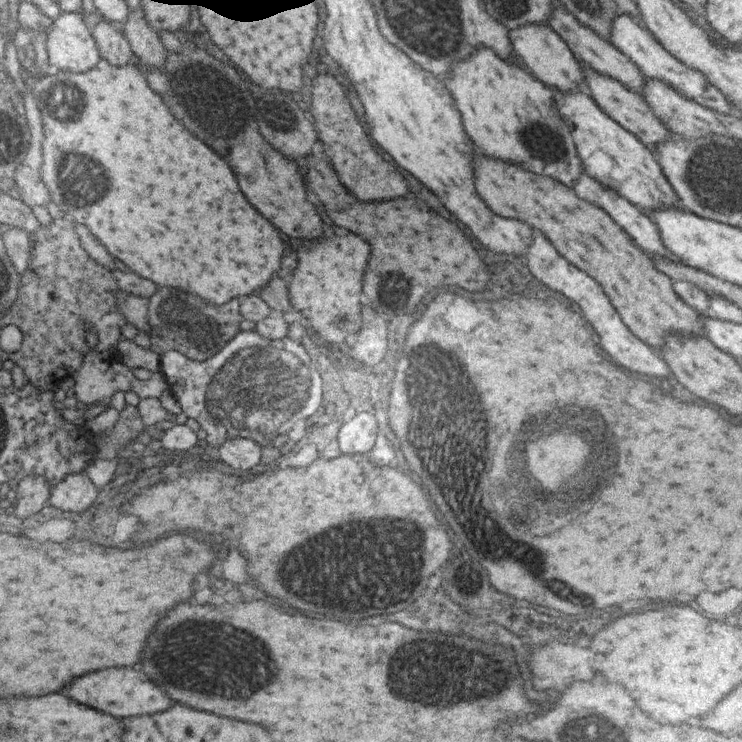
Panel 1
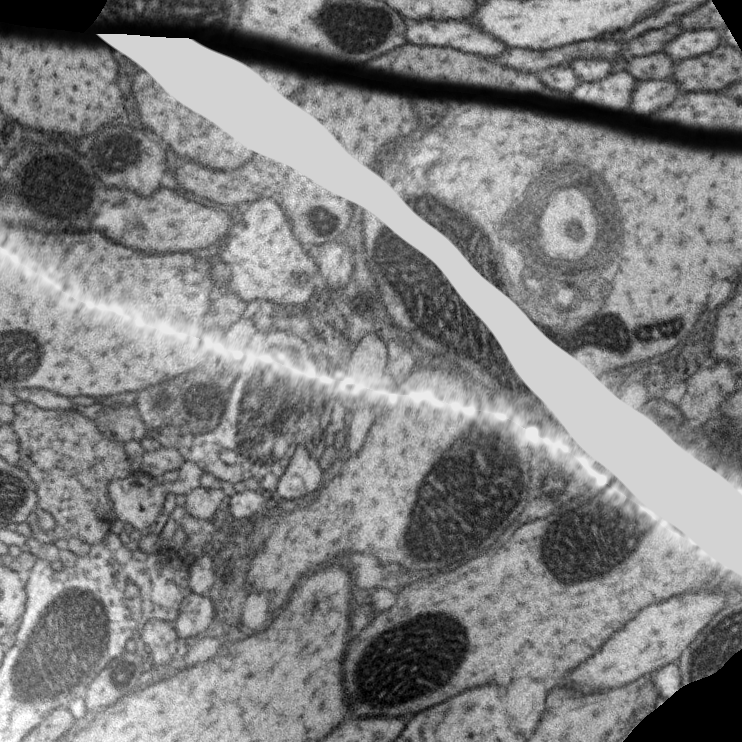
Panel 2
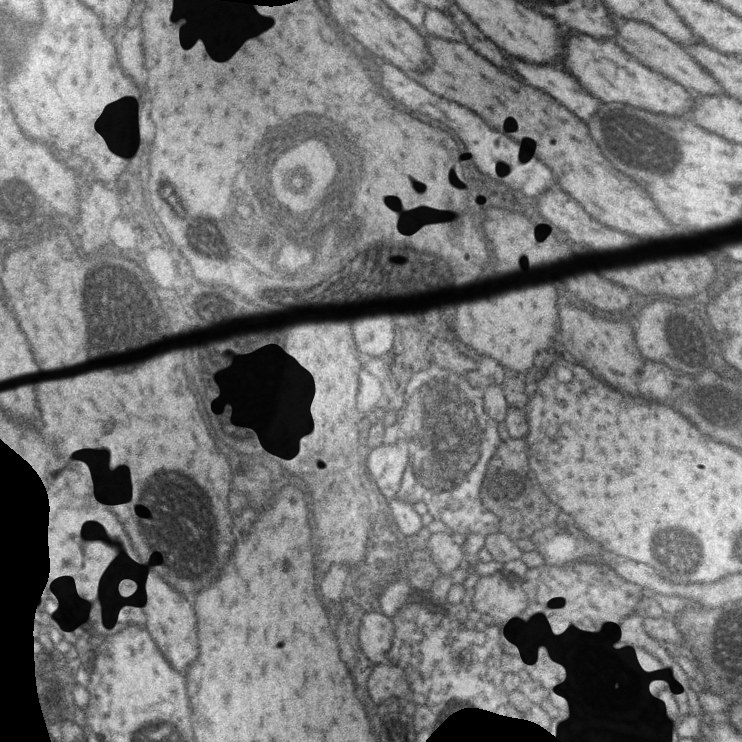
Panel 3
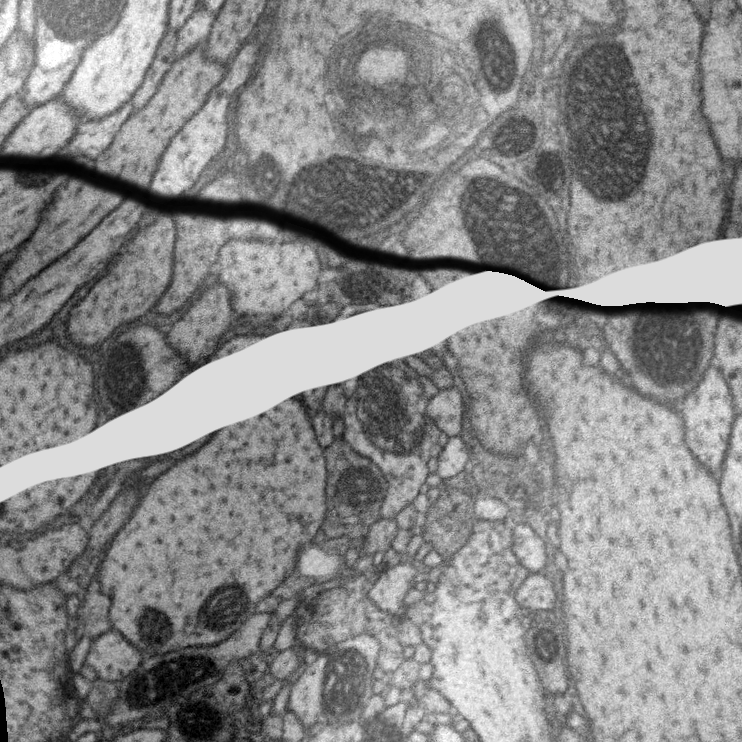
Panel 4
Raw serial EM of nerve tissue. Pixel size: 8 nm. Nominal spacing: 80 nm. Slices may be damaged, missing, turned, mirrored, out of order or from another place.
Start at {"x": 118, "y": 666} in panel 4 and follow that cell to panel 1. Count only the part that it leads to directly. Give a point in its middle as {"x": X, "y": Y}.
{"x": 70, "y": 46}

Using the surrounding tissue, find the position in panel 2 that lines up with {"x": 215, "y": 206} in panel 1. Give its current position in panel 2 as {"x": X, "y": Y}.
{"x": 109, "y": 284}

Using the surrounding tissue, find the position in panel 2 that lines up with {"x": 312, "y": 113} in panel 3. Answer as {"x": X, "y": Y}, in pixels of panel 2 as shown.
{"x": 599, "y": 172}

